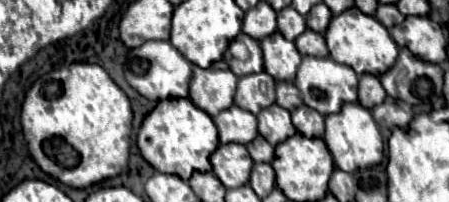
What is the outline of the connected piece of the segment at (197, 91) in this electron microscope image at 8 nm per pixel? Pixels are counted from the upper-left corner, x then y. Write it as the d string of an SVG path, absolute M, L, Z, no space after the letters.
M217 61L207 69L193 65L189 99L205 113L215 117L219 111L229 109L233 105L235 87L237 75L233 75L225 61Z

